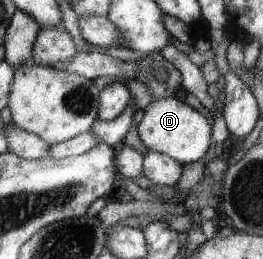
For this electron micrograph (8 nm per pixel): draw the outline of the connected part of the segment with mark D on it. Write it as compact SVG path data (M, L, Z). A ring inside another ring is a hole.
M176 97L152 100L141 112L136 126L139 138L148 151L171 156L182 165L204 160L210 146L215 144L214 138L212 138L212 124L200 112L182 104L180 100L176 100Z

